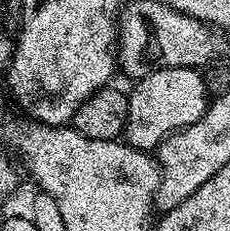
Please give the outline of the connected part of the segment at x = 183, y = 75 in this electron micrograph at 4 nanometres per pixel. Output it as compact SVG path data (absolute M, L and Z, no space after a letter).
M161 67L158 71L144 75L134 84L135 88L127 95L127 126L125 141L139 151L154 152L163 140L174 131L193 125L207 111L209 94L207 83L200 72L193 67L169 69Z

